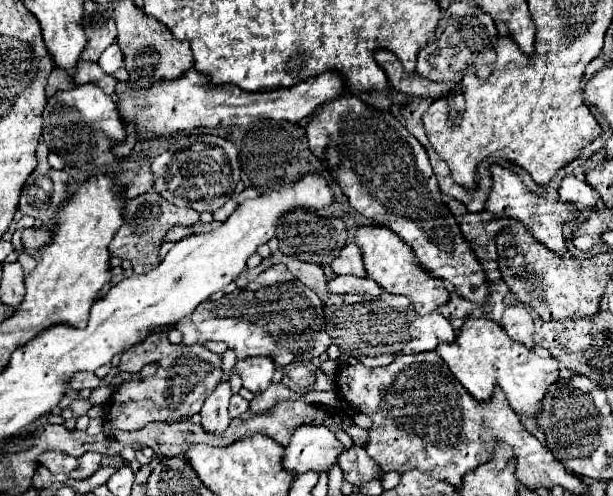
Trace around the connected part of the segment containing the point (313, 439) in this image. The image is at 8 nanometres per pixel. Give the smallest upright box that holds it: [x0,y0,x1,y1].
[284,426,344,474]

